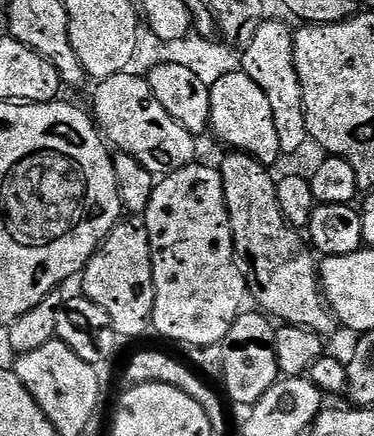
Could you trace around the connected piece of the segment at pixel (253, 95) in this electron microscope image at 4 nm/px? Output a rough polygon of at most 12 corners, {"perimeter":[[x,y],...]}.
{"perimeter":[[244,71],[210,84],[209,124],[230,150],[273,167],[279,131]]}

